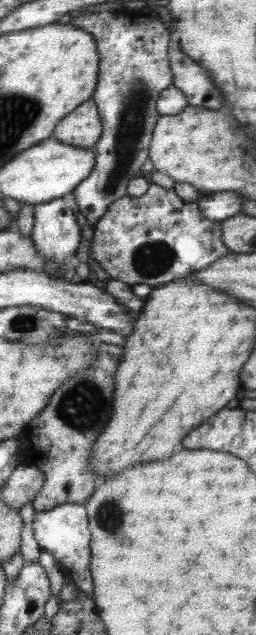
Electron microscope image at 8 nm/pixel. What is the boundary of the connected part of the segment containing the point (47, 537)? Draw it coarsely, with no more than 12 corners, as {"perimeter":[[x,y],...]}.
{"perimeter":[[62,504],[32,518],[40,549],[93,598],[88,513]]}

